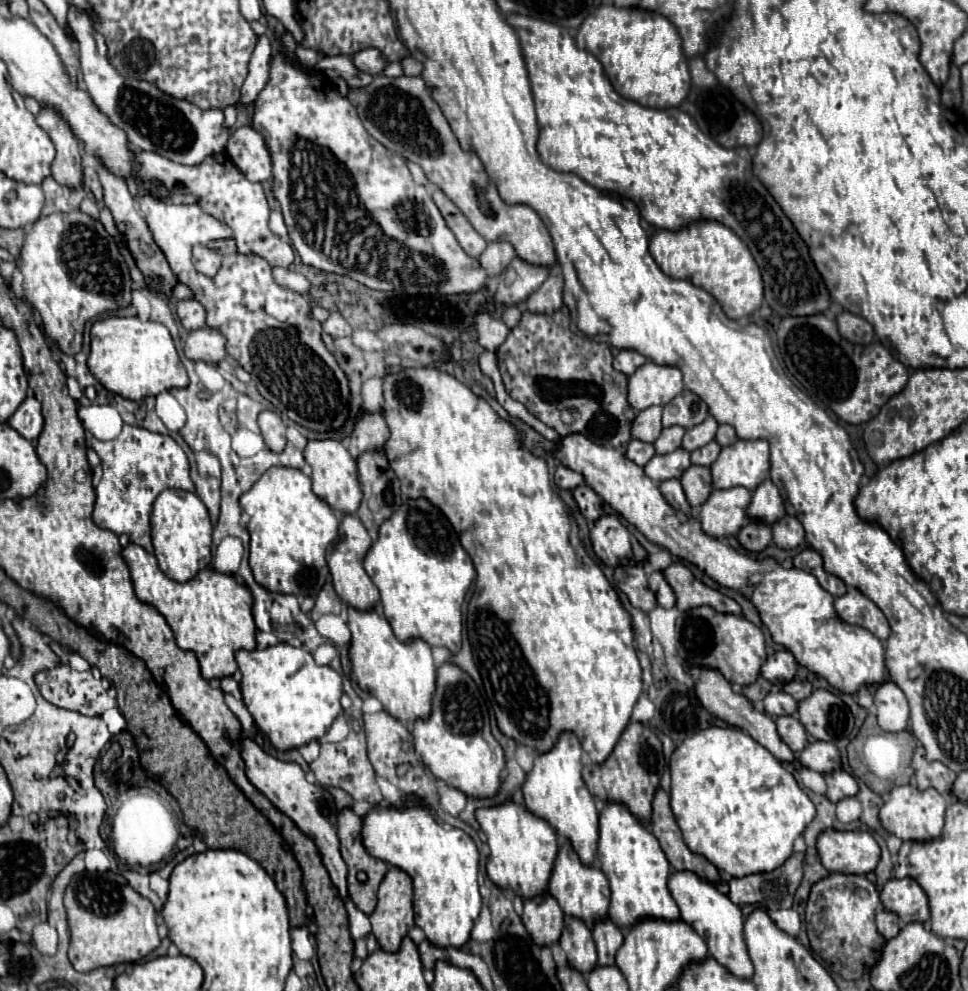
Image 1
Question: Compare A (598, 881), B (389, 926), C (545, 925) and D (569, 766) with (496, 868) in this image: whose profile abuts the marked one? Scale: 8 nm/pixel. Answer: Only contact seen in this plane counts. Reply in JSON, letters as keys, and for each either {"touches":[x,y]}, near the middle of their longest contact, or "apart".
{"A":{"touches":[553,865]},"B":"apart","C":{"touches":[536,894]},"D":{"touches":[544,821]}}

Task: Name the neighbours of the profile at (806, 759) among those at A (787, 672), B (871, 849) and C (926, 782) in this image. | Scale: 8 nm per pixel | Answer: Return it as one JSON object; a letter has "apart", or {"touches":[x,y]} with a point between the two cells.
{"A":"apart","B":"apart","C":"apart"}

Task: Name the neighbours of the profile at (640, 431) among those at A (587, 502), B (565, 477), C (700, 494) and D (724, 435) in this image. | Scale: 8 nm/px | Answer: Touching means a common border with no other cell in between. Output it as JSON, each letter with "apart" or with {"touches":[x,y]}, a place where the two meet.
{"A":"apart","B":"apart","C":"apart","D":"apart"}

